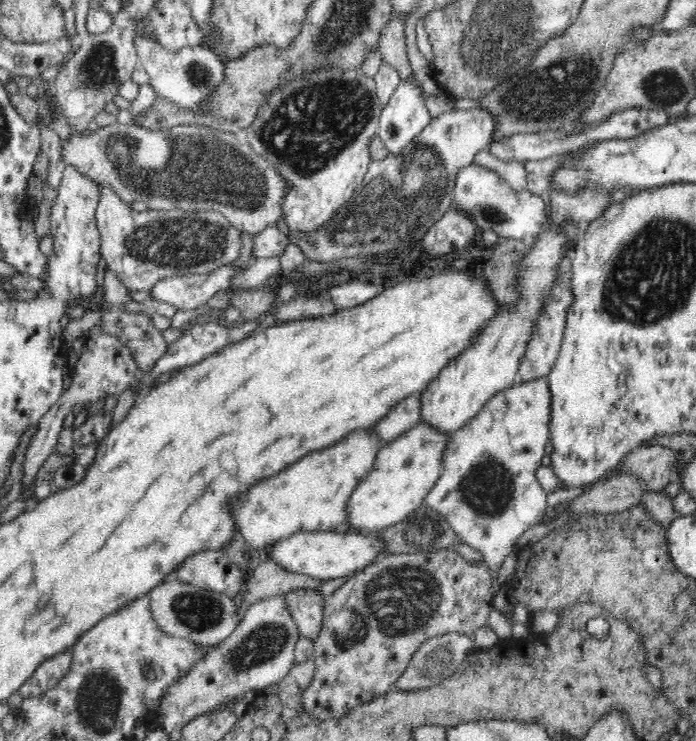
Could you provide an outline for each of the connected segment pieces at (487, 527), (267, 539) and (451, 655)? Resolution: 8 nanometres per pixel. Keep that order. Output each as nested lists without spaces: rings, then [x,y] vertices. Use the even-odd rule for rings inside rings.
[[[543,376],[527,383],[520,385],[512,385],[510,388],[501,390],[498,394],[495,394],[489,401],[478,411],[478,414],[474,416],[463,428],[458,431],[449,434],[447,445],[444,446],[443,453],[441,454],[441,466],[439,477],[433,484],[432,488],[428,490],[427,495],[424,497],[423,504],[430,509],[435,510],[438,514],[444,517],[444,520],[448,522],[453,532],[460,537],[464,543],[472,546],[476,550],[482,552],[484,562],[491,568],[492,573],[492,589],[494,594],[499,590],[500,584],[497,582],[497,571],[503,562],[503,559],[512,551],[516,551],[516,542],[528,528],[538,524],[542,521],[542,517],[546,513],[546,502],[548,502],[548,493],[542,489],[539,480],[536,478],[536,471],[542,466],[542,456],[544,456],[544,447],[549,442],[549,426],[550,426],[550,414],[551,408],[551,392],[549,392],[548,377]]]
[[[374,428],[357,431],[344,437],[343,440],[319,451],[311,451],[296,462],[288,465],[279,473],[256,482],[244,498],[236,504],[228,506],[231,509],[231,518],[235,522],[237,534],[240,534],[246,544],[252,549],[269,549],[275,542],[288,538],[290,534],[311,531],[344,530],[345,506],[357,482],[363,479],[373,465],[377,450],[380,449],[379,438],[374,433]]]
[[[449,633],[436,636],[425,641],[423,645],[412,655],[409,663],[402,671],[400,678],[395,680],[391,690],[416,690],[425,689],[428,686],[438,684],[444,678],[452,675],[461,662],[474,650],[473,639],[465,634]]]

